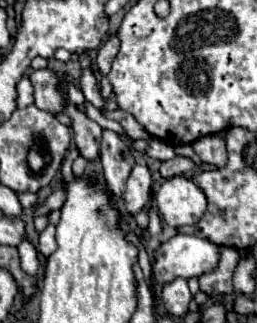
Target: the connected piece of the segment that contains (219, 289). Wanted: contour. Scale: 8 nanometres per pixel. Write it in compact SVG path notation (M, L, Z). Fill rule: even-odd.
M222 247L222 255L220 255L220 263L218 263L216 271L206 273L198 279L200 281L200 291L206 293L212 299L230 295L234 291L232 289L232 273L234 273L238 261L240 261L240 255L238 255L236 249Z

